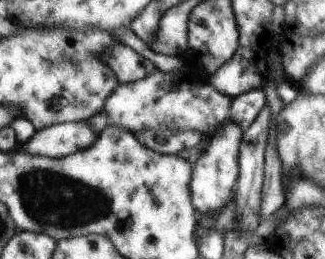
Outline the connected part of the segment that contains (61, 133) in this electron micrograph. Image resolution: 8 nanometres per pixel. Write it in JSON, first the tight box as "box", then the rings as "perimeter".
{"box":[20,123,97,158],"perimeter":[[[61,123],[51,129],[41,129],[20,146],[25,153],[35,157],[62,158],[71,153],[89,149],[97,141],[95,133],[87,123]]]}

